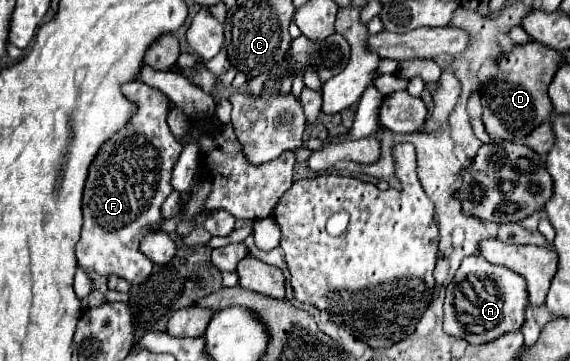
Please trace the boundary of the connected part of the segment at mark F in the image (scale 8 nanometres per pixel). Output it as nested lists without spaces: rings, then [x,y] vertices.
[[[130,81],[122,85],[122,95],[136,105],[136,111],[126,129],[114,133],[90,163],[82,195],[84,227],[76,245],[76,259],[82,269],[94,269],[104,277],[116,273],[132,285],[138,285],[152,271],[152,261],[138,251],[138,245],[140,239],[150,233],[150,223],[162,223],[160,207],[172,193],[170,175],[182,145],[164,121],[170,109],[164,93]]]

